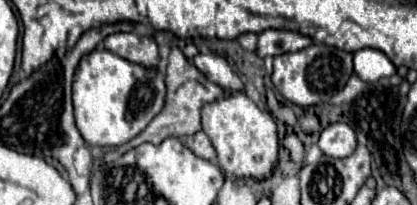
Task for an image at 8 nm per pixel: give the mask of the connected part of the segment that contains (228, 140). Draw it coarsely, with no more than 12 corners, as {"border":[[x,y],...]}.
{"border":[[246,95],[204,105],[226,177],[264,181],[276,123]]}

